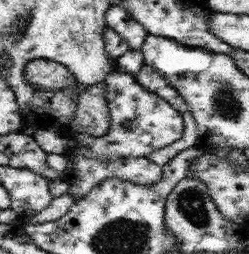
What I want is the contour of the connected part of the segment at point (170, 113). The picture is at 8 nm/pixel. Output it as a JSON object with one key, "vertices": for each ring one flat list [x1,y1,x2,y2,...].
{"vertices":[[114,71,106,83,108,83,108,101,112,115,108,133,105,136,94,137,89,133,75,131,72,125,59,127,69,150,99,158,148,156,154,149,181,139,184,133,182,115,165,99,144,89,131,73]]}

